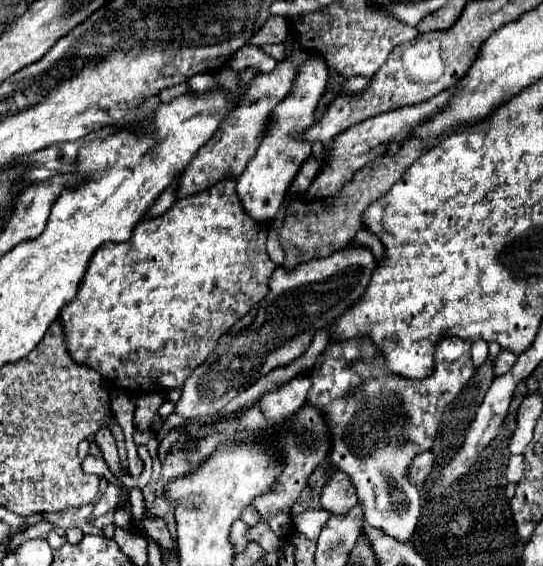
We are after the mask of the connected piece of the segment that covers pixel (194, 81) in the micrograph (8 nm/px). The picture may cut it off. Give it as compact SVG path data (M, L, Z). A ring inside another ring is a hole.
M201 73L187 79L187 84L196 92L203 93L218 85L218 81L212 74Z

